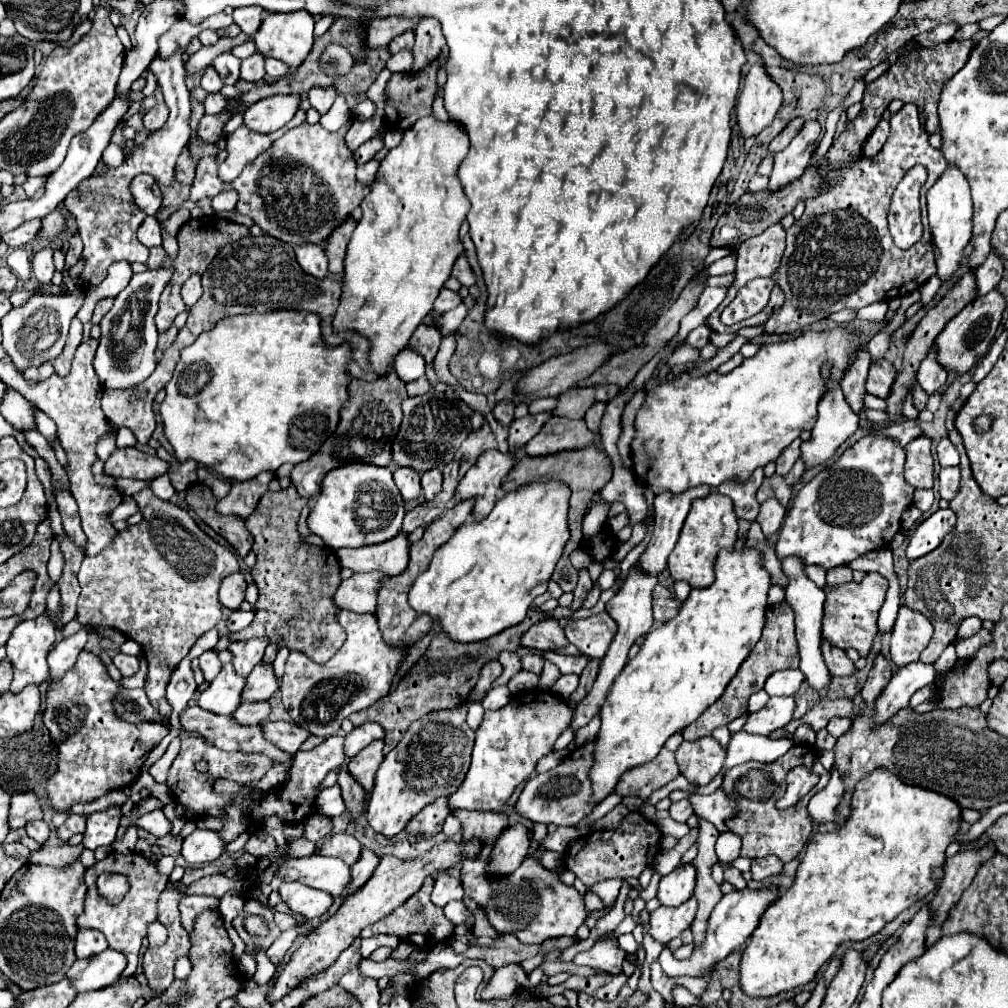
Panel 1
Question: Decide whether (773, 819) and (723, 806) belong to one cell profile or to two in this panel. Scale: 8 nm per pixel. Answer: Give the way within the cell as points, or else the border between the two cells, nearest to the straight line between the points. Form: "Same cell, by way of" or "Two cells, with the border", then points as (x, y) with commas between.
Two cells, with the border (729, 831), (729, 827), (727, 826), (726, 821), (729, 821), (731, 818), (734, 818), (740, 812), (740, 805), (738, 805), (738, 802), (735, 800)

